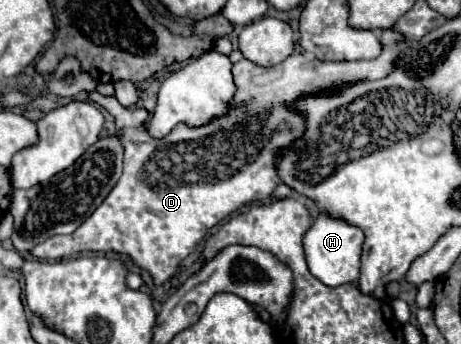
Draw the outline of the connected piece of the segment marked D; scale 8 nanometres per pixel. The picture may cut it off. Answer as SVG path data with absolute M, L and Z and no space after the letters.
M383 29L379 35L381 41L381 55L371 61L347 61L347 63L325 63L319 59L311 59L305 53L289 55L283 63L277 67L257 67L255 63L249 63L247 59L241 59L233 65L233 81L237 85L237 91L233 99L229 101L227 113L221 117L211 119L209 123L201 127L175 127L167 137L153 139L147 135L143 123L147 121L149 113L145 109L125 109L117 97L107 97L97 91L89 91L89 99L97 105L105 107L113 117L117 125L117 135L123 141L125 147L125 159L123 159L123 175L117 181L117 185L111 189L107 199L91 213L91 217L77 227L69 235L55 235L47 241L35 245L29 253L37 259L57 261L57 259L69 259L83 251L93 253L107 253L115 251L121 255L127 255L139 269L147 271L153 277L155 285L163 285L169 281L175 273L181 261L207 237L211 227L219 225L225 217L229 217L233 211L241 209L241 205L265 201L271 197L271 193L281 185L281 179L277 175L277 165L281 161L279 151L285 147L291 147L297 139L305 135L305 115L295 109L295 103L309 95L333 95L343 85L355 85L361 81L375 81L391 75L399 65L401 55L409 49L405 37L395 29Z

